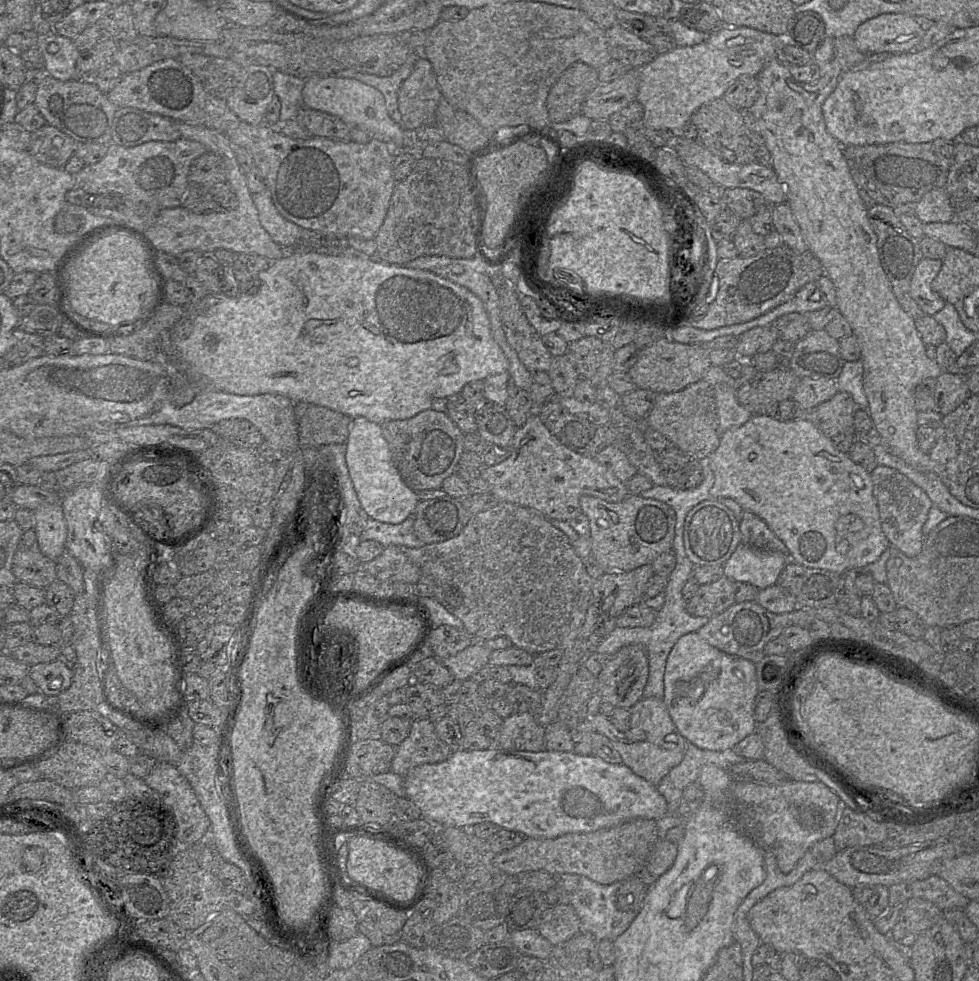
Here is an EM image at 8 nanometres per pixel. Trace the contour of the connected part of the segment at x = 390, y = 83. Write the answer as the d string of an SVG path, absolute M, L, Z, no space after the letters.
M416 50L415 56L411 56L397 71L387 77L365 74L353 69L339 71L335 76L356 79L379 90L384 96L389 116L393 121L402 125L401 113L398 106L398 90L412 73L414 64L420 56L422 56L421 50Z

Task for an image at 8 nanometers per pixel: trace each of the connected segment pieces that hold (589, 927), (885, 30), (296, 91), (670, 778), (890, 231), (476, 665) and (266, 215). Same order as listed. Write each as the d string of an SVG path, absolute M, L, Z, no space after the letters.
M580 877L577 889L569 894L570 905L580 921L581 933L589 933L597 940L614 940L628 929L639 912L623 912L617 909L615 894L620 885L621 882L603 885L587 877Z
M899 12L866 20L857 27L853 39L861 52L896 54L912 51L924 35L913 16Z
M278 70L273 71L275 96L280 100L279 122L296 119L300 108L304 106L302 91L305 80Z
M687 743L681 763L672 768L657 786L659 793L667 802L666 815L674 815L680 805L683 790L689 784L698 781L703 766L713 765L727 770L732 765L744 761L747 760L735 754L732 749L724 751L703 750Z
M876 203L867 210L867 218L877 237L880 263L891 283L895 297L902 309L913 319L922 317L925 313L910 295L910 281L912 275L916 266L923 258L923 253L919 244L920 239L911 236L907 232L891 207Z
M474 641L463 651L441 661L456 680L463 682L471 679L475 673L489 665L491 652L492 650L485 643Z
M269 189L254 193L252 198L258 210L260 223L272 240L285 250L297 248L301 243L302 228L279 213Z

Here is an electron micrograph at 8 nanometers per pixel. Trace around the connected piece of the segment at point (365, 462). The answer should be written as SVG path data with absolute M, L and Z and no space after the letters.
M356 417L351 421L345 443L349 475L361 507L368 516L380 522L400 524L412 515L419 501L417 494L403 481L381 426L365 417Z

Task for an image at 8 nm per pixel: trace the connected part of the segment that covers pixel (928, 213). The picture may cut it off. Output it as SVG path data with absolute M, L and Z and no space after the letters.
M937 188L925 193L916 203L915 215L923 224L933 222L950 222L954 218L954 210L944 188Z

